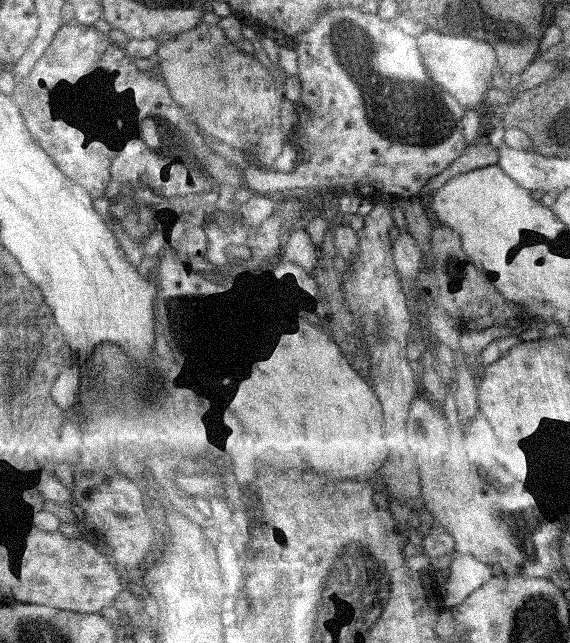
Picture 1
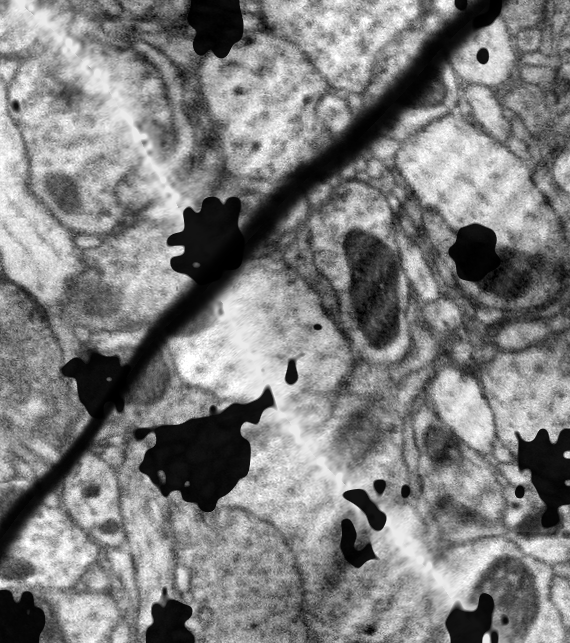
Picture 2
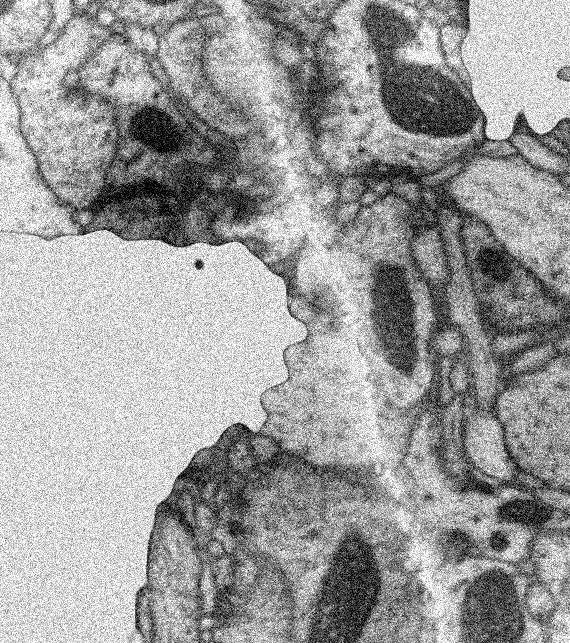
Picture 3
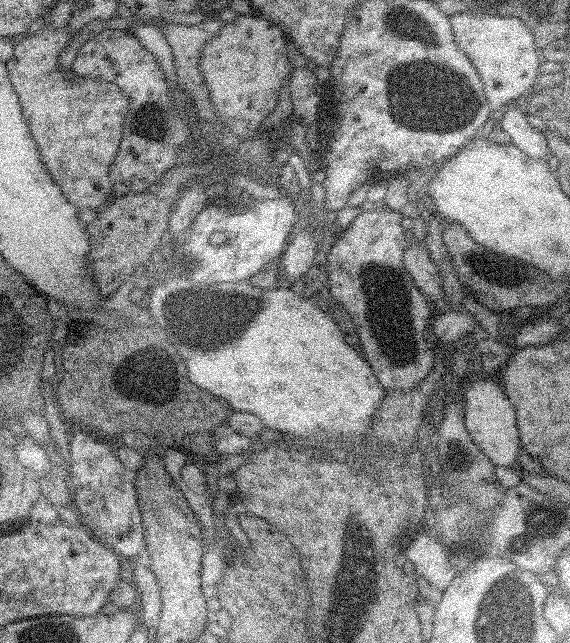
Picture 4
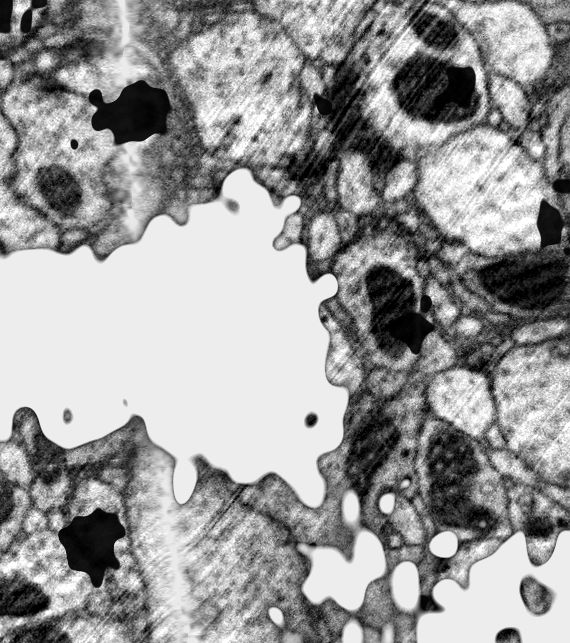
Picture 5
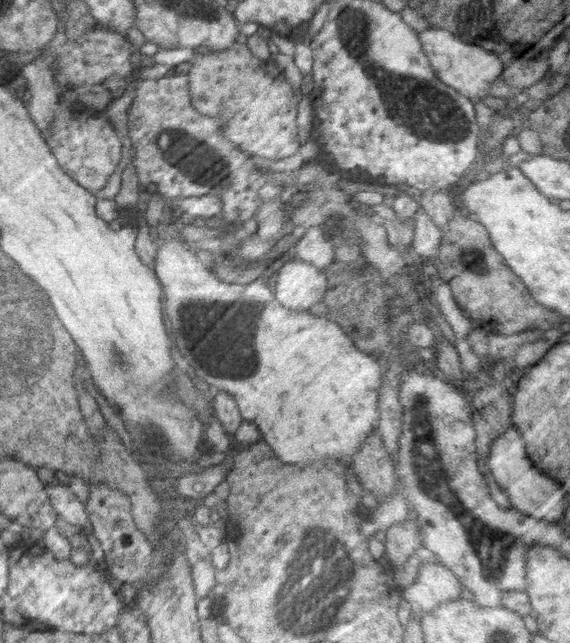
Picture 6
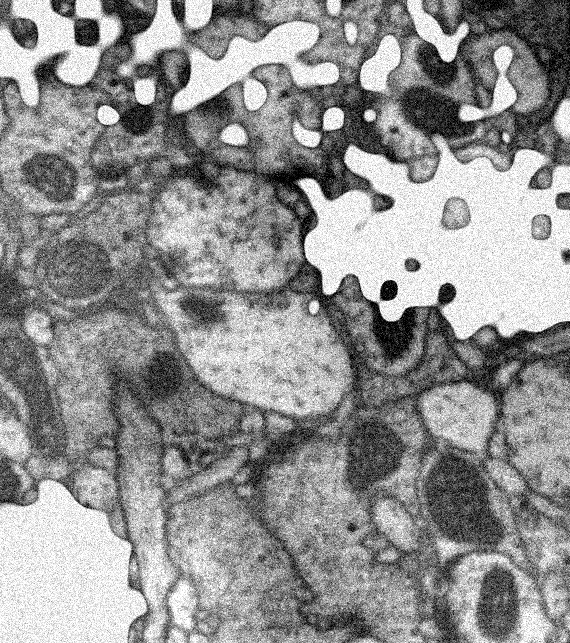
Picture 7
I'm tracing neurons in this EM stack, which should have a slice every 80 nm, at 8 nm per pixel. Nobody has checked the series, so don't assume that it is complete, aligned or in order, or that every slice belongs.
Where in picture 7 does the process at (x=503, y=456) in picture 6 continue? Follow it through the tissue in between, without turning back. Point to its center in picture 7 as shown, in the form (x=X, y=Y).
(x=463, y=415)

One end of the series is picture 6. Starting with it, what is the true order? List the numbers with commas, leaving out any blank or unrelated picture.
6, 1, 3, 4, 2, 5, 7

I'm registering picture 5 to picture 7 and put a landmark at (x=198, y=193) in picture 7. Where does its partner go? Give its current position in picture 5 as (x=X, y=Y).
(x=202, y=193)

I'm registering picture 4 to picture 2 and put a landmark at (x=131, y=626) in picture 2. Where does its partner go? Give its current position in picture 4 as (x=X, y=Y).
(x=149, y=630)

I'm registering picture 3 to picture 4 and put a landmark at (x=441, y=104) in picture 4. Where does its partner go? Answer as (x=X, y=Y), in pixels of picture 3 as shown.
(x=436, y=110)

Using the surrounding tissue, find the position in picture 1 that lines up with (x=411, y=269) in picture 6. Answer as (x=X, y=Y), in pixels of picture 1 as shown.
(x=391, y=280)

